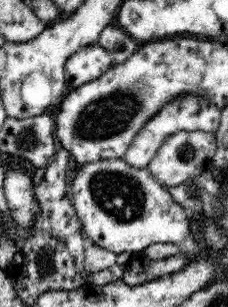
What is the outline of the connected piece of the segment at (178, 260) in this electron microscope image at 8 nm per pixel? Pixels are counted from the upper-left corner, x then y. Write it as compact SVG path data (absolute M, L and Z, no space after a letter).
M133 252L124 266L122 278L128 285L142 285L146 281L158 279L162 275L176 273L187 265L188 259L184 255L173 255L164 259L153 260L145 253Z

